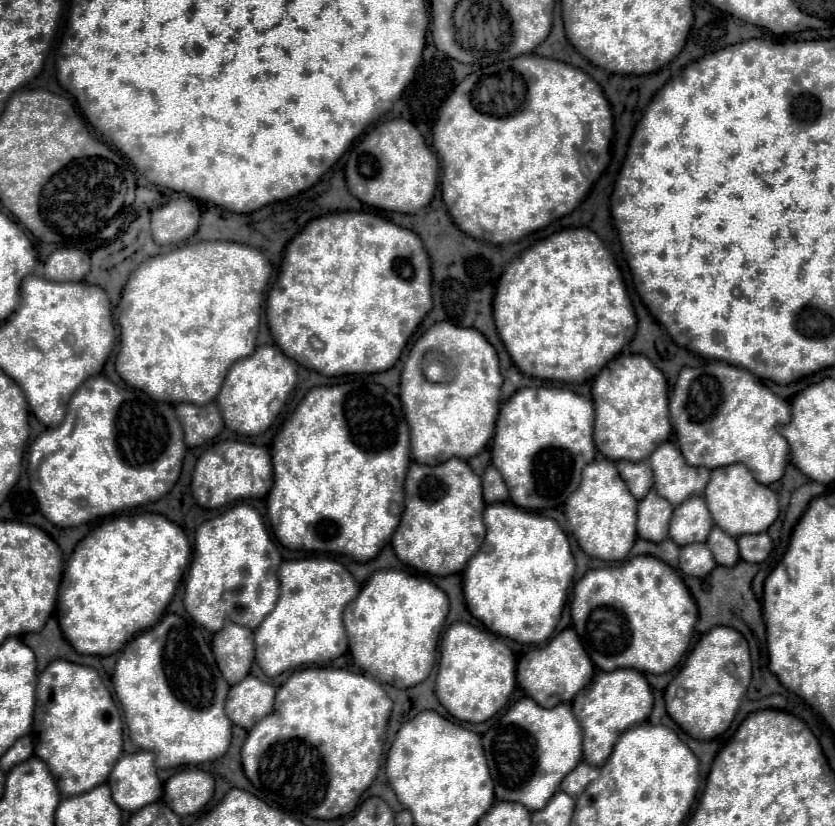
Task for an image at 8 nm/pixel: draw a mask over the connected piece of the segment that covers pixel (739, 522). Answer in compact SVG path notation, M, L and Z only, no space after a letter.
M739 463L713 469L703 497L709 505L709 511L713 515L715 525L721 527L731 537L739 537L741 533L767 531L767 527L779 515L777 495L767 485L757 483L753 473L749 473L749 469L745 465L739 465Z

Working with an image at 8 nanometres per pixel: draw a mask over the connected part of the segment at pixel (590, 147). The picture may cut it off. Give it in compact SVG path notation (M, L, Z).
M521 55L497 63L493 73L471 73L443 103L433 129L433 147L443 163L443 201L457 227L477 241L493 245L519 241L569 215L583 201L609 161L611 135L609 101L599 83L573 65Z

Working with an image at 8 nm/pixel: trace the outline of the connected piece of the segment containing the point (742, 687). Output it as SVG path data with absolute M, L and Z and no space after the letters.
M717 625L707 631L685 659L681 671L665 689L671 719L691 737L707 741L725 733L735 719L739 703L751 683L751 657L745 637L733 627Z

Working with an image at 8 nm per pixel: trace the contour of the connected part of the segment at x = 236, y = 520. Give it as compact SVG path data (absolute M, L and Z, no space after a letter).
M245 503L201 523L195 533L195 557L185 583L185 609L195 623L215 633L227 621L255 629L273 611L279 597L277 569L281 555L261 515Z

